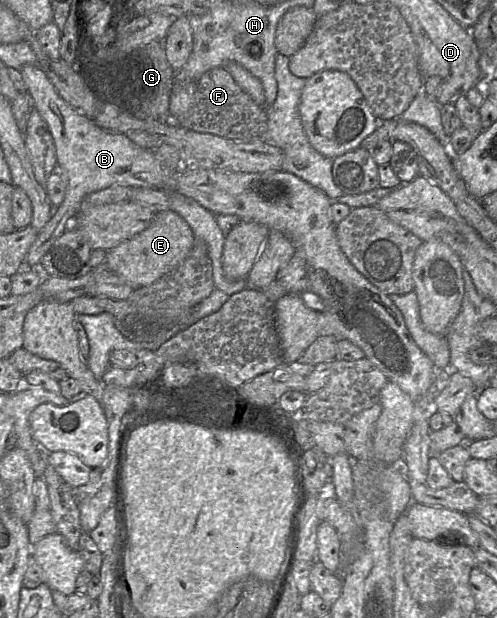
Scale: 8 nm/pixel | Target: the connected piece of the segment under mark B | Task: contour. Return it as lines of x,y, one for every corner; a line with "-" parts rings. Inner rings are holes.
24,65
21,74
27,85
33,107
46,122
54,140
57,165
67,176
67,188
62,203
53,209
51,219
39,231
31,245
24,266
39,267
43,256
68,228
72,226
76,214
80,211
83,199
96,191
111,186
142,187
174,191
194,199
213,215
235,215
242,221
251,221
279,231
286,235
295,246
298,255
303,256
308,275
308,287
305,292
318,295
323,303
322,311
308,308
300,294
288,293
274,303
275,324
282,351
282,363
296,362
305,350
320,337
334,337
348,340
362,349
367,360
377,367
388,381
396,383
412,399
419,400
429,391
435,379
435,366
429,357
417,346
410,335
399,309
384,294
369,282
351,264
340,248
335,225
330,221
329,207
332,201
327,195
301,178
285,171
263,173
237,173
228,170
168,170
156,159
154,151
142,148
125,134
111,132
99,127
93,120
71,107
56,91
55,87
37,65

